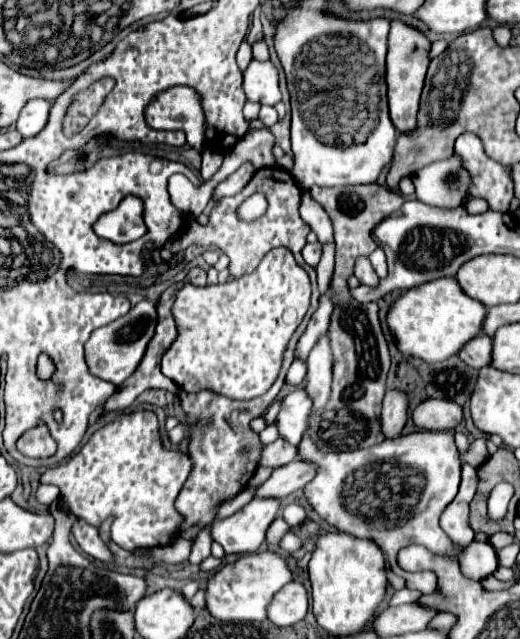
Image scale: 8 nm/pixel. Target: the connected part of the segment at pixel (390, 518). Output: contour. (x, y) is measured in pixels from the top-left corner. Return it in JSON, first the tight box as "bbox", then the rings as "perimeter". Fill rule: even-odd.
{"bbox":[297,432,497,592],"perimeter":[[[307,432],[297,446],[297,458],[317,466],[317,476],[303,488],[307,502],[337,530],[375,540],[385,552],[391,570],[405,578],[409,590],[437,592],[433,572],[405,572],[399,568],[397,552],[409,544],[421,544],[433,554],[455,558],[461,574],[469,580],[485,580],[497,570],[497,554],[489,542],[461,548],[439,526],[439,516],[455,498],[461,480],[461,460],[451,432],[415,432],[355,452],[333,452],[327,447],[321,440],[311,440]]]}

